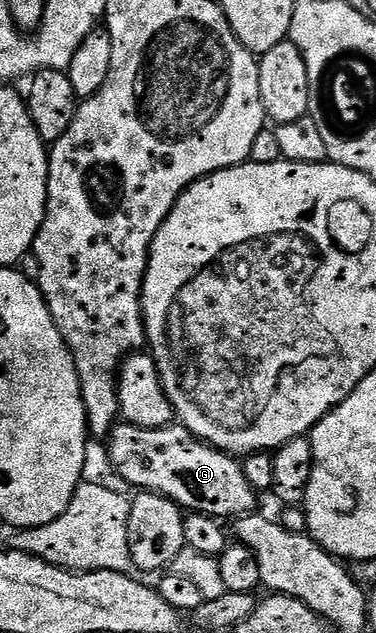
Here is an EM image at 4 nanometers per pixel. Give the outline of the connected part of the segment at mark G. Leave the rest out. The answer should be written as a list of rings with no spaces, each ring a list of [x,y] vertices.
[[[129,423],[115,424],[114,428],[110,430],[110,436],[108,438],[108,444],[110,444],[110,461],[114,464],[114,469],[127,481],[130,485],[135,485],[135,490],[145,491],[148,493],[158,493],[162,497],[172,499],[176,504],[183,509],[183,511],[189,511],[192,513],[207,513],[210,517],[216,517],[219,519],[237,519],[244,517],[255,512],[254,509],[258,505],[258,497],[260,497],[259,490],[255,489],[254,485],[250,482],[250,477],[246,474],[243,462],[239,460],[237,456],[224,453],[220,449],[214,448],[213,445],[207,445],[205,441],[200,440],[194,434],[189,433],[180,423],[171,423],[160,427],[159,429],[141,429],[138,425],[132,425]]]

